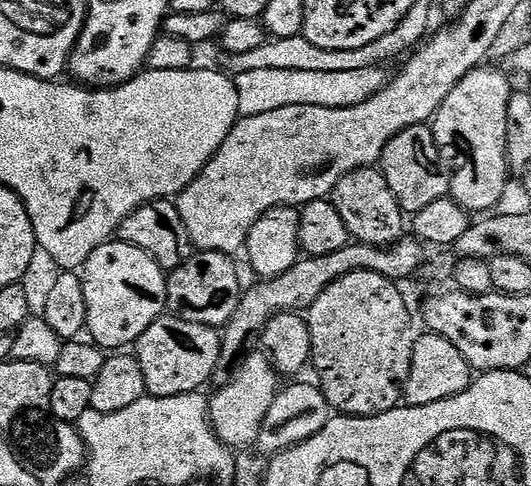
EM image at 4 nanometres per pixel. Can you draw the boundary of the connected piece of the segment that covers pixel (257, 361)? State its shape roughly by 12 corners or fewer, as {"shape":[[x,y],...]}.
{"shape":[[264,354],[244,357],[216,389],[209,420],[229,449],[252,449],[279,377]]}

